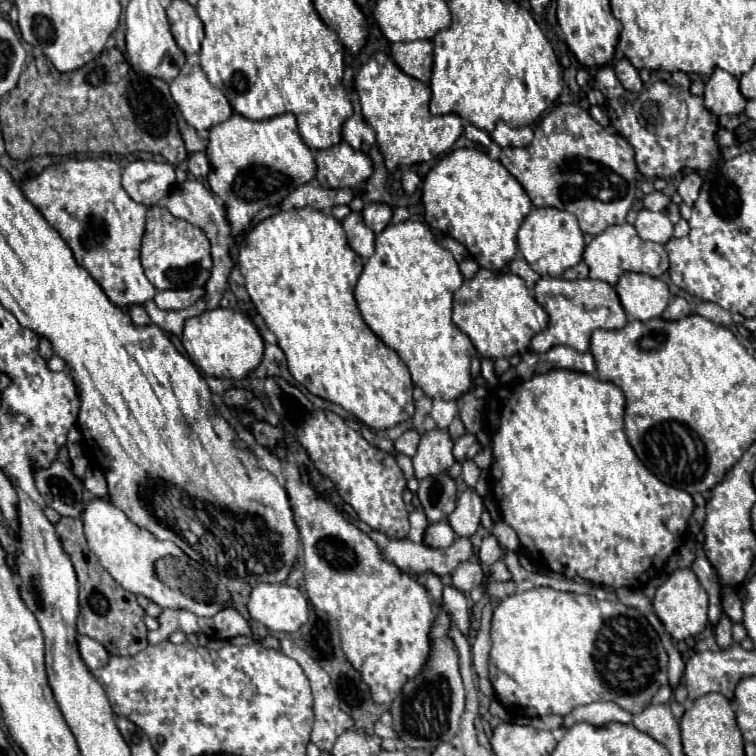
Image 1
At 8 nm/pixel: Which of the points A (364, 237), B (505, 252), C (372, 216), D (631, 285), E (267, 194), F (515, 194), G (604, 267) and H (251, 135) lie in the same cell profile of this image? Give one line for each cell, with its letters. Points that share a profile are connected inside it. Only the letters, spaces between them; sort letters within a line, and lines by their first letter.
A
B F
C
D
E H
G

